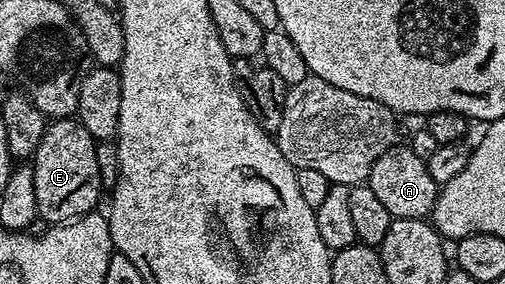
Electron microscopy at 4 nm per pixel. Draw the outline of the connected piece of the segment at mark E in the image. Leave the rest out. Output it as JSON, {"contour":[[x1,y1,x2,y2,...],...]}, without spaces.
{"contour":[[57,118,47,123,42,141,34,150,31,157,31,167,35,174,35,202,37,214,46,221,49,226,67,224,85,216,98,207,97,199,103,193,100,180,99,165,95,160,95,152,98,141,75,118]]}

